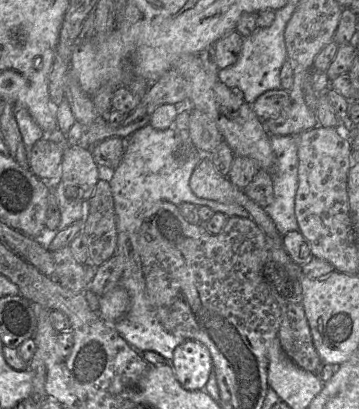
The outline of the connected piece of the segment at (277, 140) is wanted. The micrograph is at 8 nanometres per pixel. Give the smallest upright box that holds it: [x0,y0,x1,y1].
[265,135,299,235]

